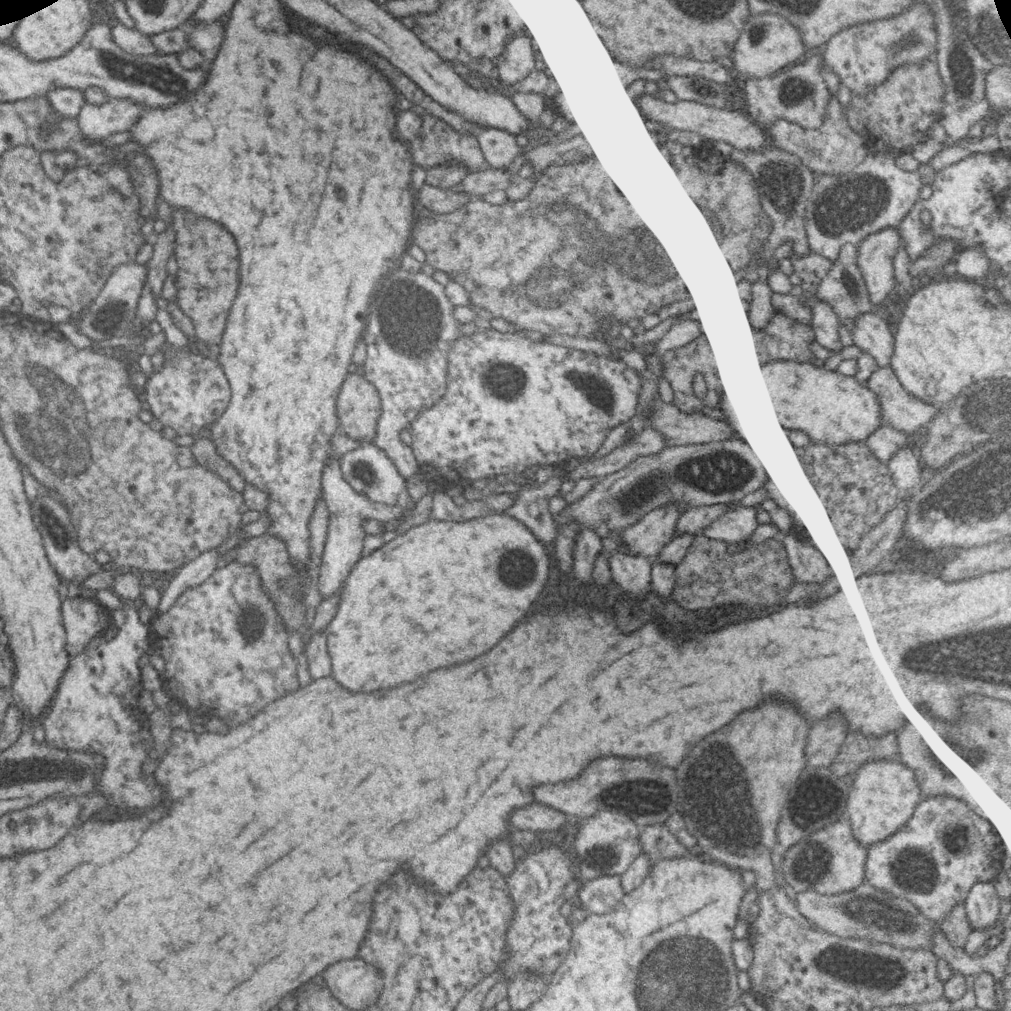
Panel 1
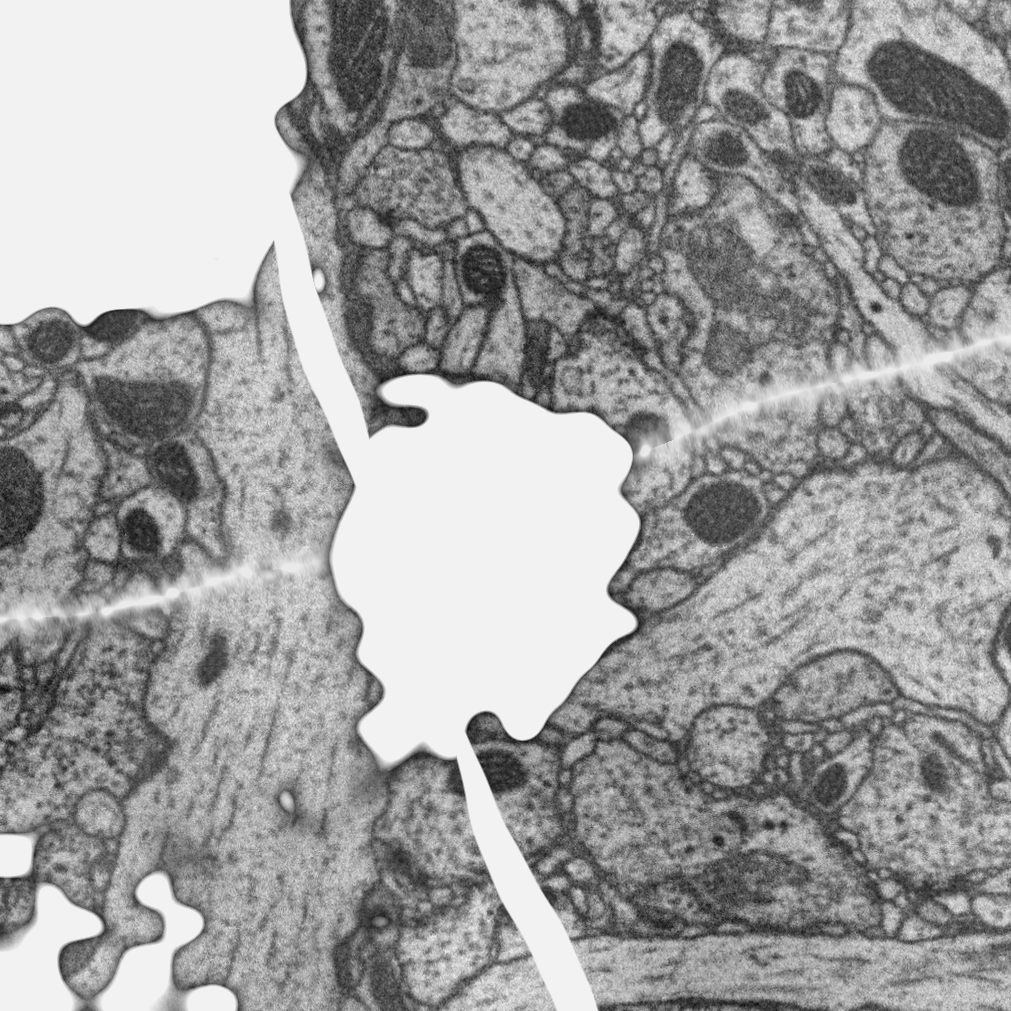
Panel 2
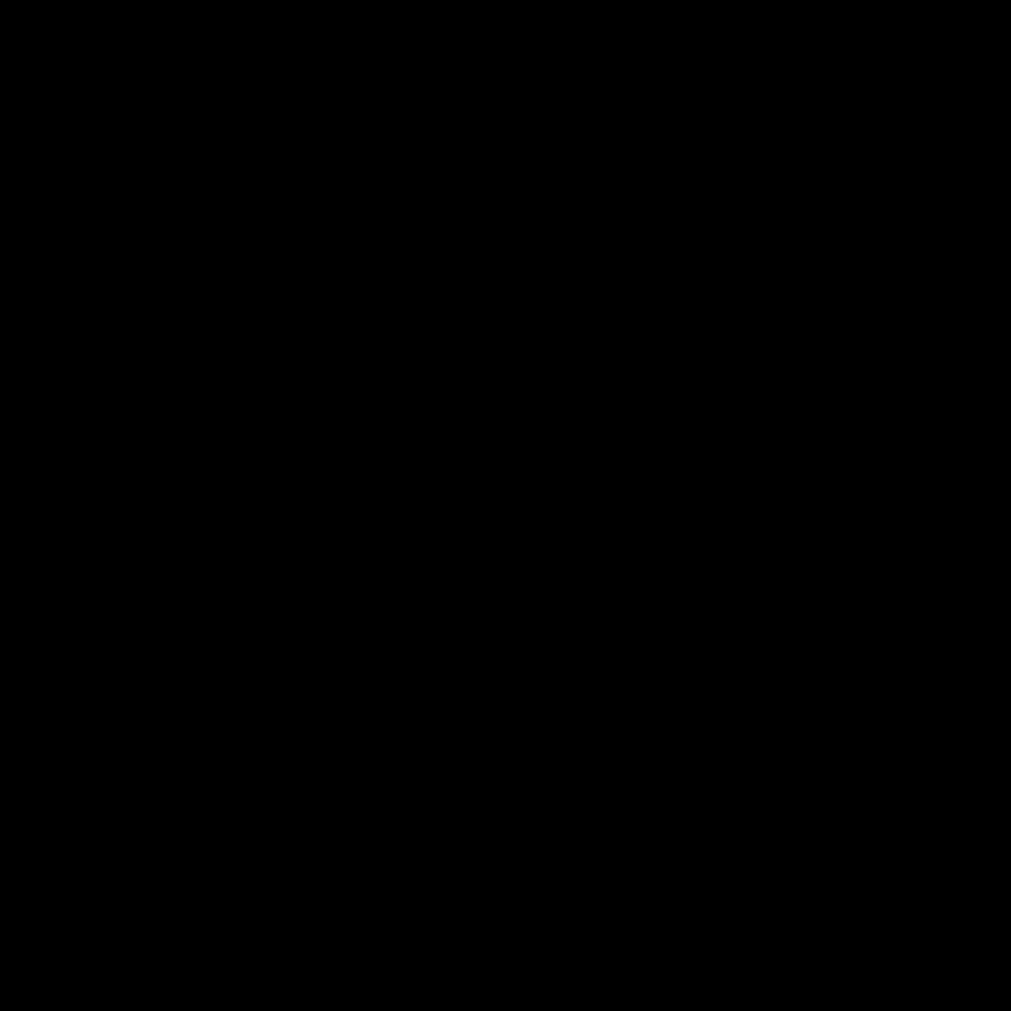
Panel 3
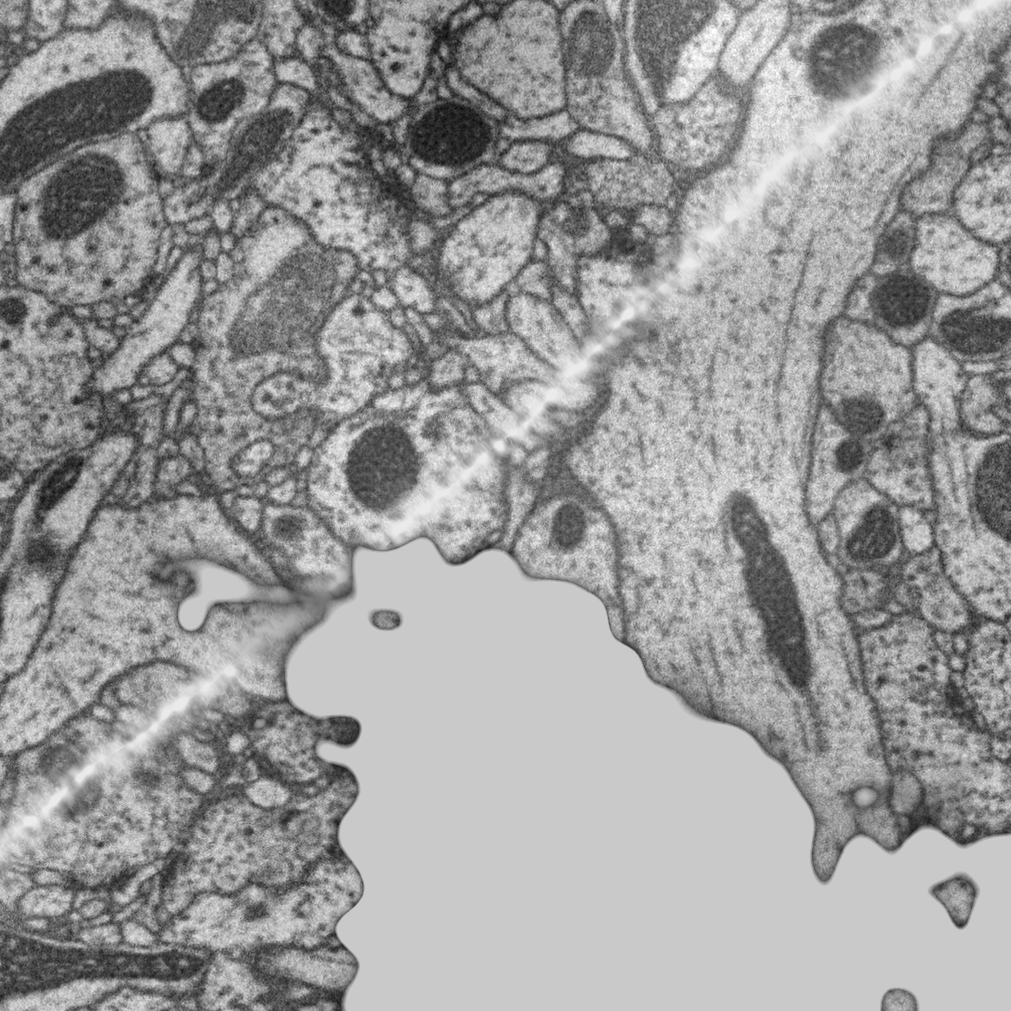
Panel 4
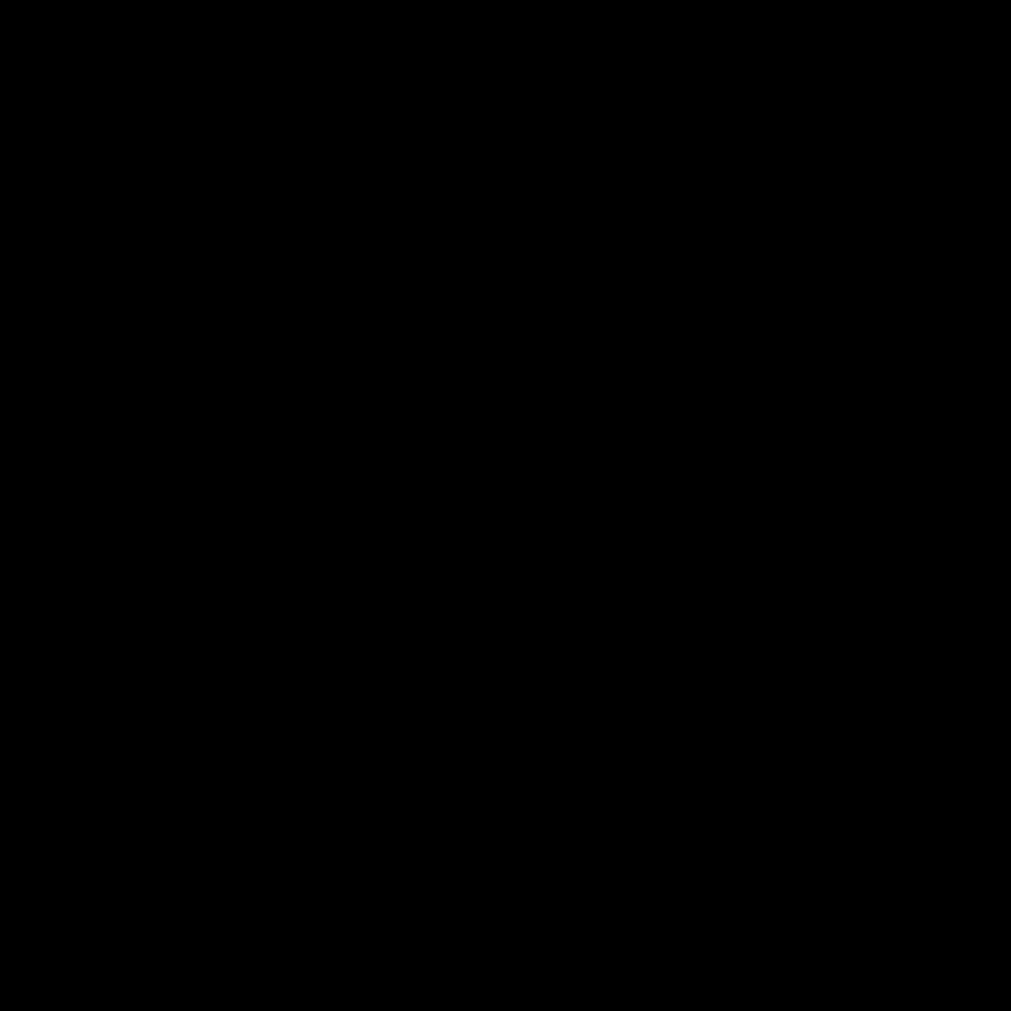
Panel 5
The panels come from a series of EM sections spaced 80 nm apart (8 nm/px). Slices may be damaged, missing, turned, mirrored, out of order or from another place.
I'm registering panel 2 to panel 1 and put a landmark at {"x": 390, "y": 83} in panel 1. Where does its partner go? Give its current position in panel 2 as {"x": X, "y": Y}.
{"x": 959, "y": 441}

